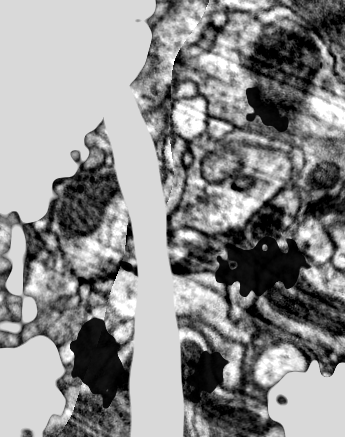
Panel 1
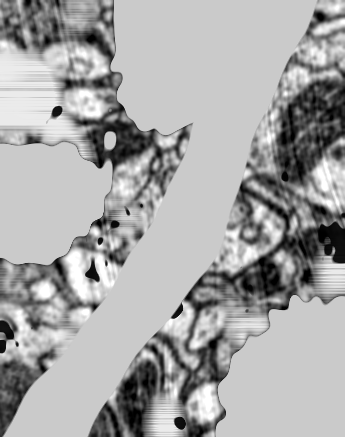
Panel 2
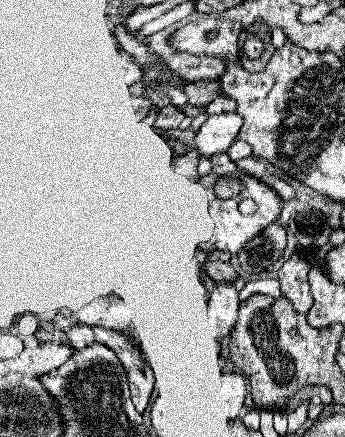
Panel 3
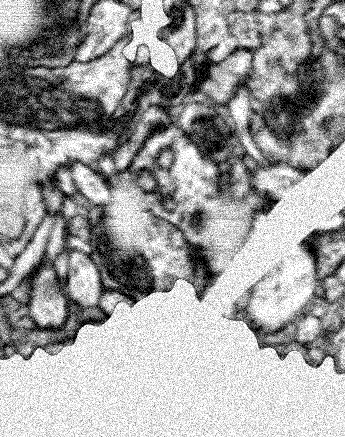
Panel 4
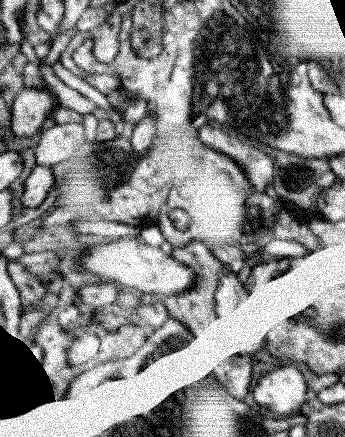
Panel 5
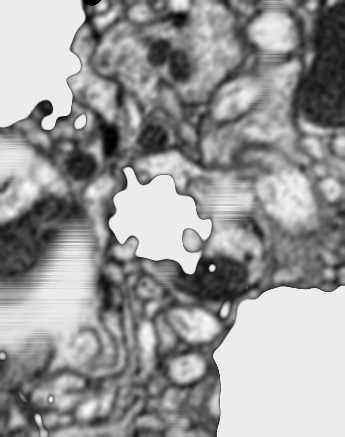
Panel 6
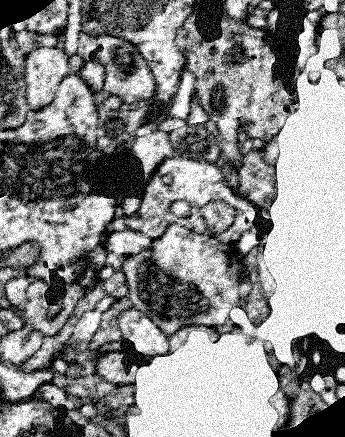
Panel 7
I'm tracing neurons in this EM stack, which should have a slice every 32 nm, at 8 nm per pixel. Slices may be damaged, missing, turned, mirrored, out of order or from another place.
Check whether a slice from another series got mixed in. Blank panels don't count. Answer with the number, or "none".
none

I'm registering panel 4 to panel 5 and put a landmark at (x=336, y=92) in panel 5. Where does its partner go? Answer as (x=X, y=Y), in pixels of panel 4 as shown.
(x=77, y=48)

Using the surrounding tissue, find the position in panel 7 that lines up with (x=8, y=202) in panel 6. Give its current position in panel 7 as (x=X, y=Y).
(x=33, y=124)

